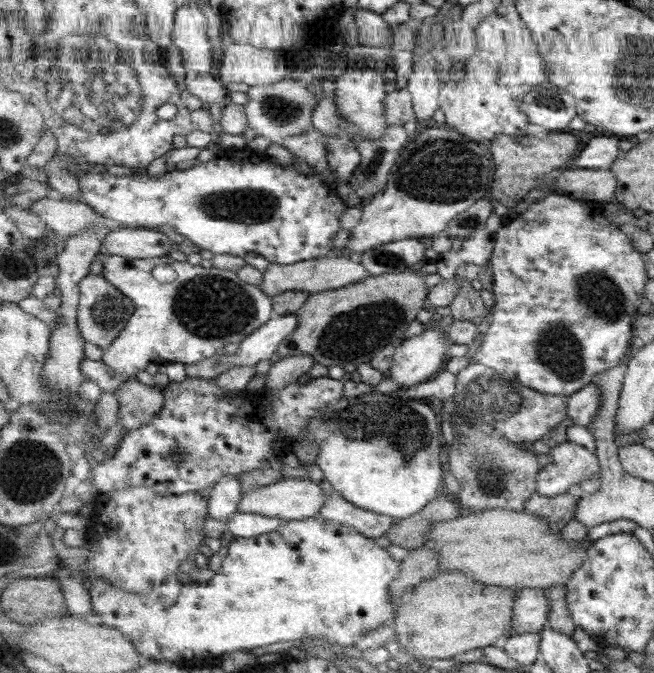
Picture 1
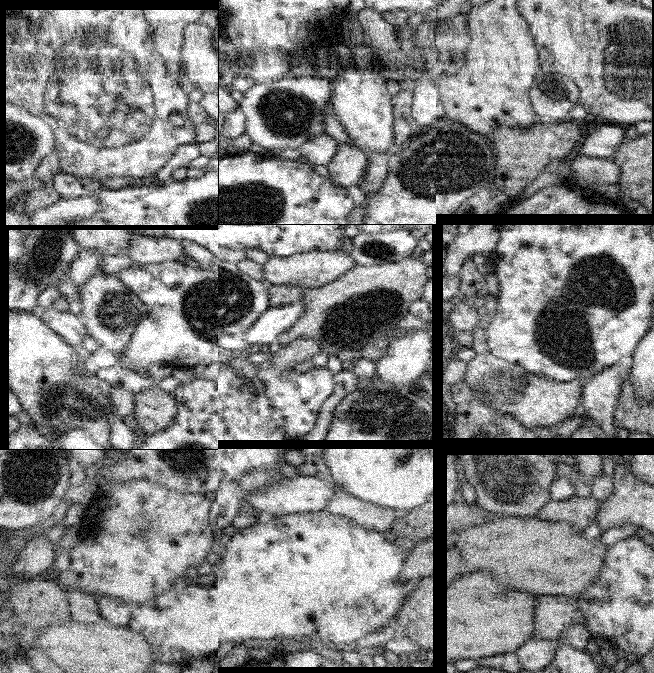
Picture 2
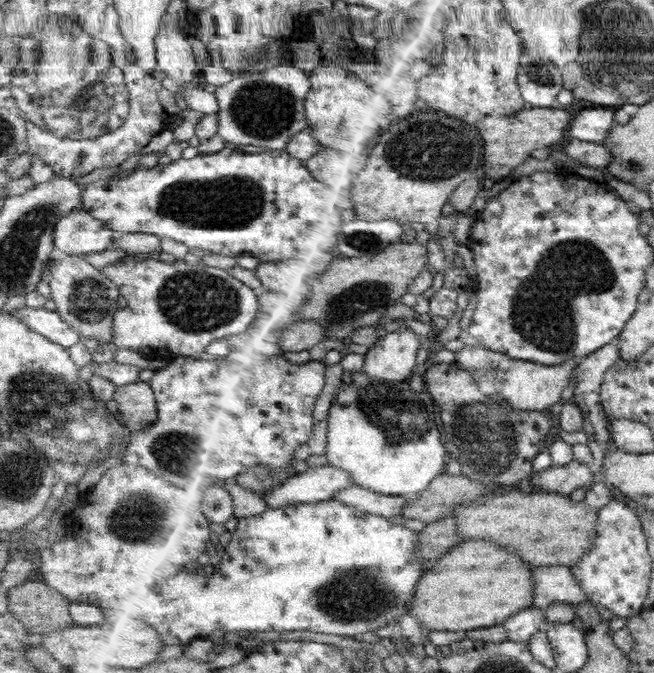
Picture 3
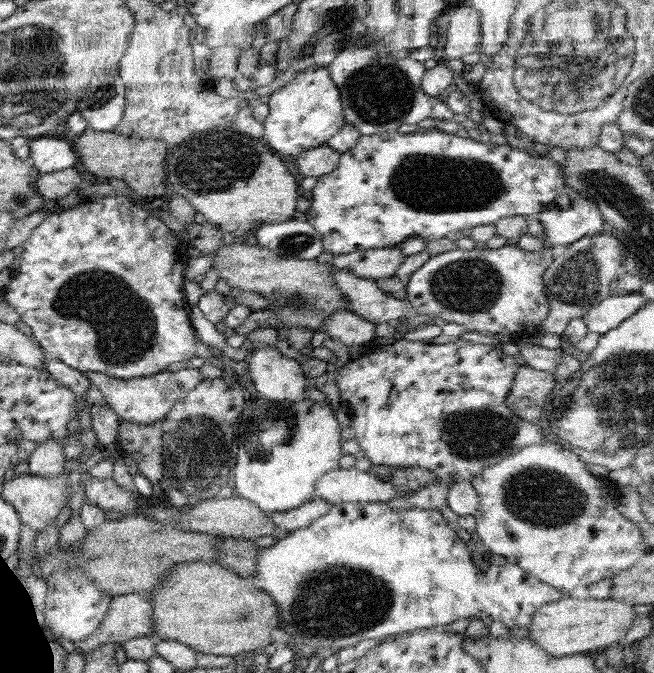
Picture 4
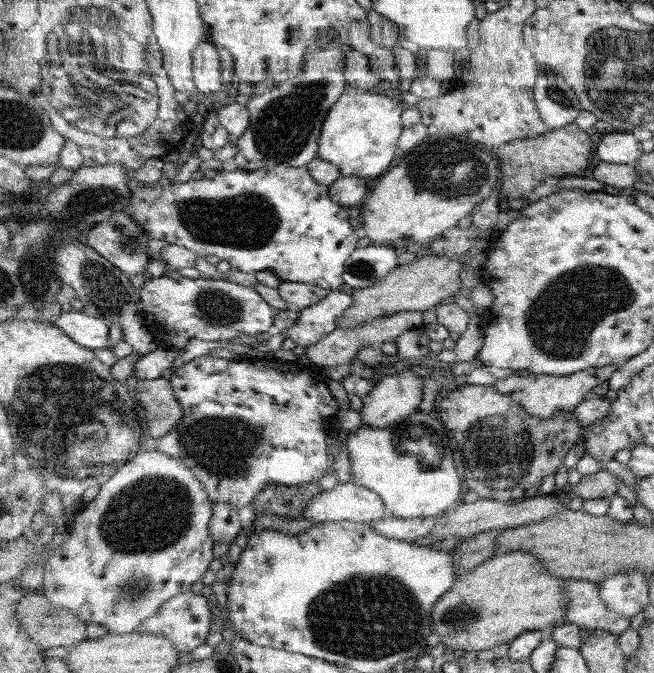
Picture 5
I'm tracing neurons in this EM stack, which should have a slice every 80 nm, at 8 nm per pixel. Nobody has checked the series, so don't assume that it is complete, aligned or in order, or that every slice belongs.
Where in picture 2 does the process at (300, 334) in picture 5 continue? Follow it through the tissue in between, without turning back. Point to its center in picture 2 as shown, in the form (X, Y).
(273, 323)

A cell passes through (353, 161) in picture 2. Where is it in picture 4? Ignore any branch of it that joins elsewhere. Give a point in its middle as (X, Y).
(320, 160)

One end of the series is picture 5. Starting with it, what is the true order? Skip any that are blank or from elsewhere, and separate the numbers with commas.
5, 4, 3, 2, 1

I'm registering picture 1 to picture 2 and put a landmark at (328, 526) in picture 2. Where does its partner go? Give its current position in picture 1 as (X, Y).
(331, 532)

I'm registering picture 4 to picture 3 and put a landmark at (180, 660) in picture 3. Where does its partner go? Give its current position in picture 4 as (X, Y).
(522, 647)

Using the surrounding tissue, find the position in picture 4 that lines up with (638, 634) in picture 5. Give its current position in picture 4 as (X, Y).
(60, 653)

